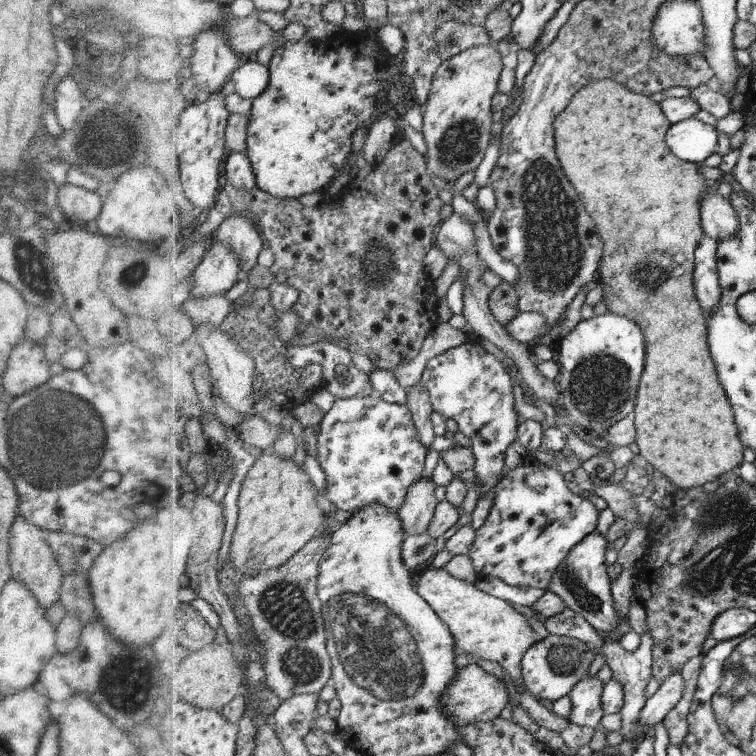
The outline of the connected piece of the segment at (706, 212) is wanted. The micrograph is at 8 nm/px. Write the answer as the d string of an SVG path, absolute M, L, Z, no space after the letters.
M711 184L711 189L700 203L703 235L720 242L734 239L740 229L739 216L733 206L725 200Z

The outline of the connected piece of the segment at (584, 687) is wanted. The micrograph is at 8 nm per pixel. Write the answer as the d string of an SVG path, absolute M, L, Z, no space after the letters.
M595 676L594 678L583 679L568 694L572 701L572 708L569 714L570 722L578 726L590 726L596 729L600 726L600 719L604 715L602 692L603 682Z

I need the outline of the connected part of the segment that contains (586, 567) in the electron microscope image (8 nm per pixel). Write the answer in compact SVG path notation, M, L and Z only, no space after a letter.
M592 531L590 535L584 537L568 551L566 559L559 564L558 570L553 574L547 590L557 594L570 610L582 615L599 634L606 633L611 639L619 641L617 628L621 619L612 606L610 578L608 578L608 568L604 562L608 543L606 537L597 531Z

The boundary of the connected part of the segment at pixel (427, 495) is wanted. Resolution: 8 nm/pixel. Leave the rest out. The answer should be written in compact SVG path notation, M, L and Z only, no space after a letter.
M424 477L417 480L409 492L399 515L405 521L406 528L416 535L424 535L433 517L437 498L435 497L436 483Z

